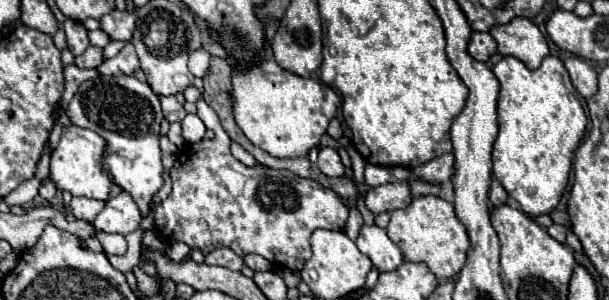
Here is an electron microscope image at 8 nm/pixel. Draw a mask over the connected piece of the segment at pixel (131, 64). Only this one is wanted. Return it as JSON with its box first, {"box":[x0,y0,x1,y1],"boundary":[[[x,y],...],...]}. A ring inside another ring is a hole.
{"box":[99,43,139,75],"boundary":[[[127,43],[113,59],[107,59],[99,65],[101,75],[133,75],[139,69],[139,59],[133,49],[133,43]]]}

